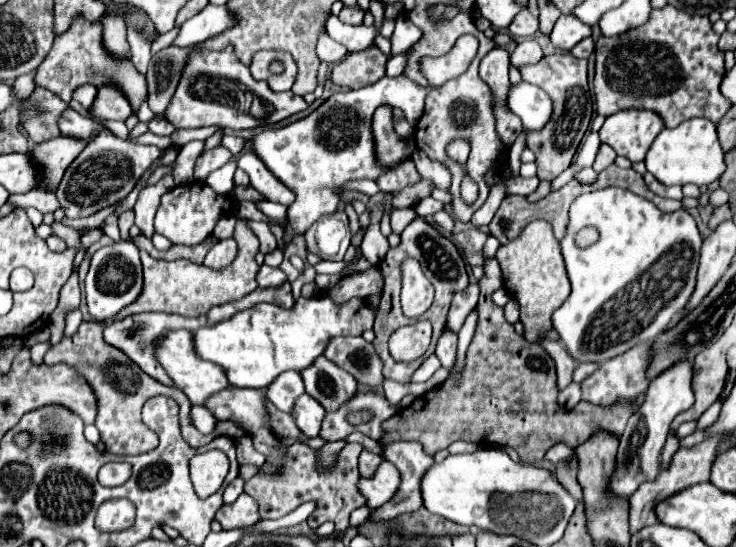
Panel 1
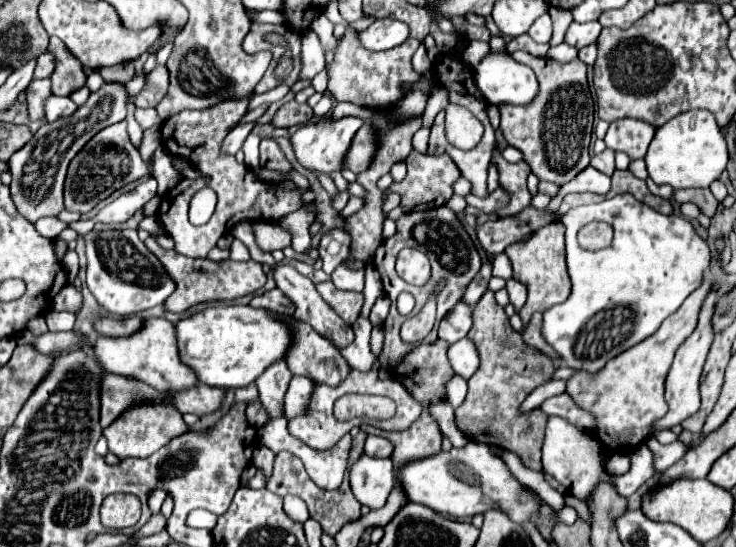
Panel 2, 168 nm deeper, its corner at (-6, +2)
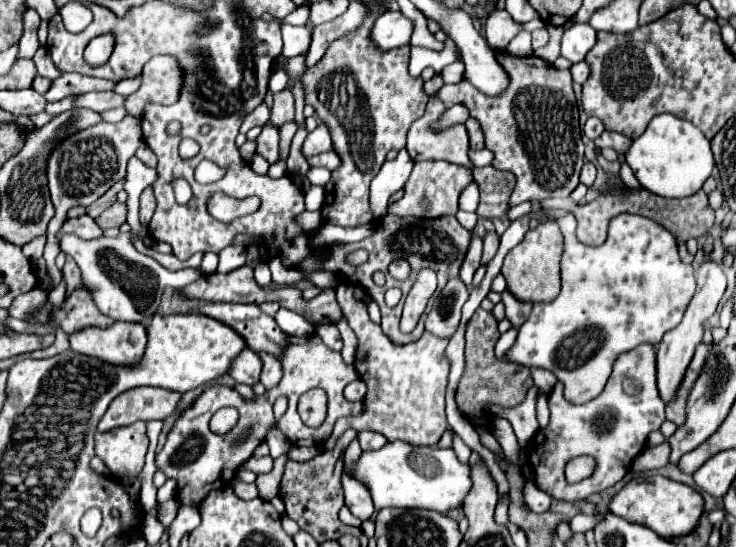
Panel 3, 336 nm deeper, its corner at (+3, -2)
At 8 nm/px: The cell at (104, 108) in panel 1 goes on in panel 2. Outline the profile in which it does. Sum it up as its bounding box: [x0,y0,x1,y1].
[8,83,128,223]

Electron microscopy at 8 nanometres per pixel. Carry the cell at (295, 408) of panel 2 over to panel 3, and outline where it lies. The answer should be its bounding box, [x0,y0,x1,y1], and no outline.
[257,351,281,389]

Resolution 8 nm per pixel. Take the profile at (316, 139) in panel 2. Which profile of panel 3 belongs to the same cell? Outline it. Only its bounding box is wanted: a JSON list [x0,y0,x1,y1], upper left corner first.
[303,123,333,157]

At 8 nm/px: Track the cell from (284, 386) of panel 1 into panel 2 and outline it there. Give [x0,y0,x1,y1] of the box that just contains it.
[256,361,294,421]

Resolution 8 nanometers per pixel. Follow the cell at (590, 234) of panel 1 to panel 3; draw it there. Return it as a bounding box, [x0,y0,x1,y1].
[563,183,715,245]

